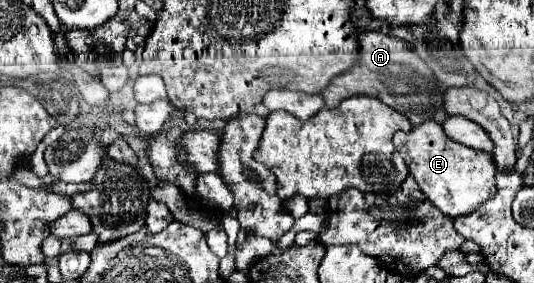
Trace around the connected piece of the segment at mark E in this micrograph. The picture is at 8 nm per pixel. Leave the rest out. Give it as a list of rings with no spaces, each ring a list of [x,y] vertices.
[[[434,120],[414,126],[410,132],[396,132],[394,146],[404,158],[410,174],[416,178],[426,198],[446,216],[462,216],[476,210],[478,204],[496,194],[496,164],[492,154],[454,142]]]

